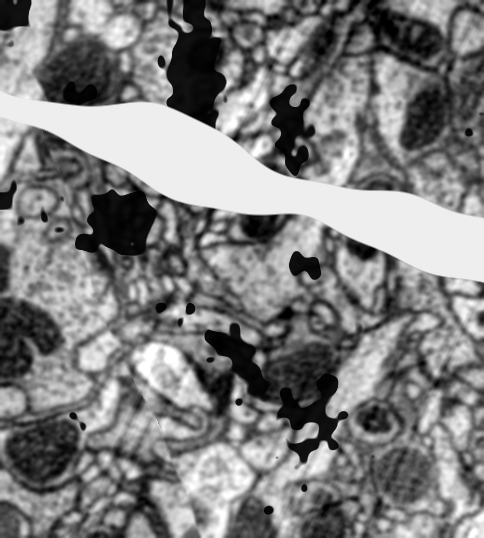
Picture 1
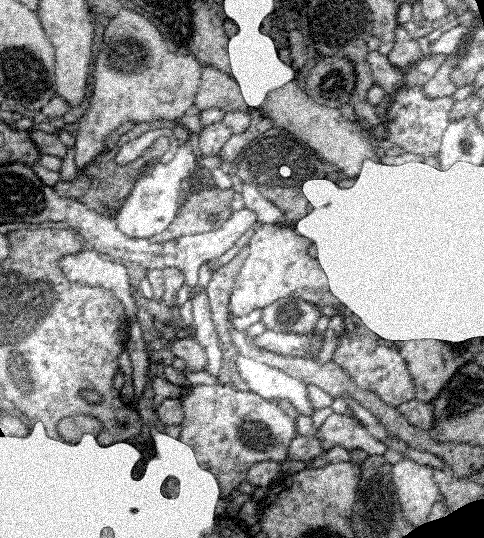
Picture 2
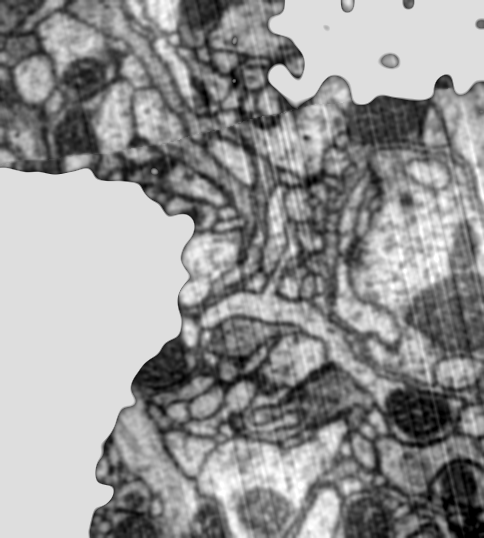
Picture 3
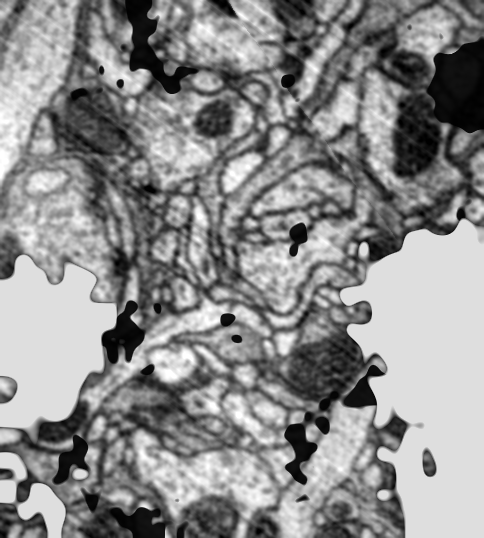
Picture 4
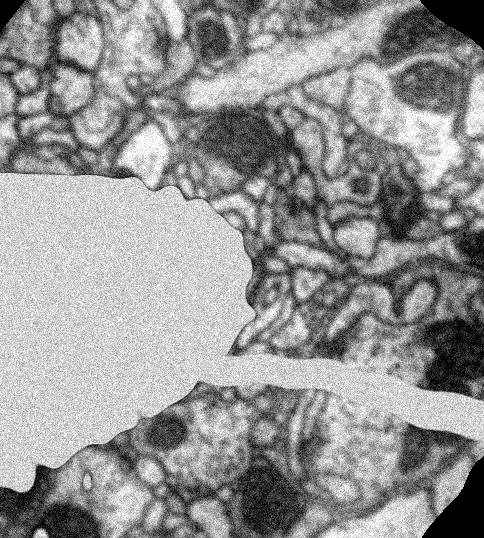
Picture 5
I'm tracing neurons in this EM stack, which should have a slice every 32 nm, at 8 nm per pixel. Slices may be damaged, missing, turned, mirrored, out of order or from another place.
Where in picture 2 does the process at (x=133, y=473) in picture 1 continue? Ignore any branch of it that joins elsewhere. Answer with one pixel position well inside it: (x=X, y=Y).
(x=137, y=78)

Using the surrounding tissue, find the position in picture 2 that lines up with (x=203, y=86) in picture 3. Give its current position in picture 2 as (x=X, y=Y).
(x=351, y=422)

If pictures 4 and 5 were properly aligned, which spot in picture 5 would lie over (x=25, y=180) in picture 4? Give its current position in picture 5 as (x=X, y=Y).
(x=354, y=502)

